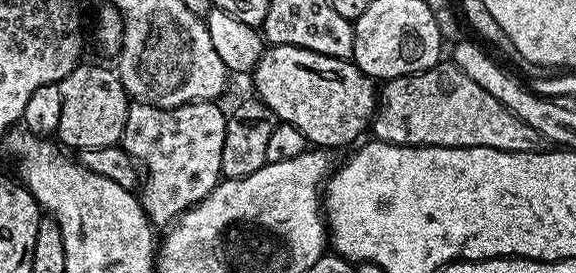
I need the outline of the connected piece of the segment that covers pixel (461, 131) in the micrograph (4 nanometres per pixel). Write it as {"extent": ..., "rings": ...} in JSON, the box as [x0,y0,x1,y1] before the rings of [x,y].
{"extent":[372,61,548,153],"rings":[[[440,61],[420,73],[385,80],[372,120],[372,135],[379,143],[405,147],[483,147],[508,153],[541,151],[548,143],[528,121],[516,117],[492,93],[480,89],[452,61]]]}

